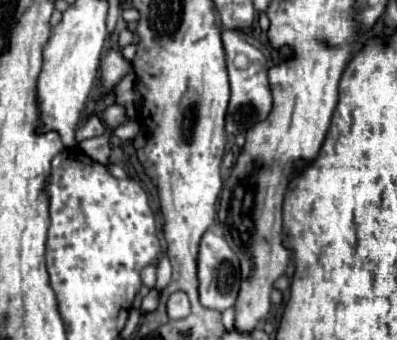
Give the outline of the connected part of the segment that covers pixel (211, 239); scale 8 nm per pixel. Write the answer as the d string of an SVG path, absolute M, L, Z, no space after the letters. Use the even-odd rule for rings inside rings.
M207 230L199 244L197 278L199 278L199 296L201 296L203 306L223 312L225 308L231 308L235 304L237 294L239 294L239 280L241 280L239 278L239 258L229 248L227 240L213 230Z

